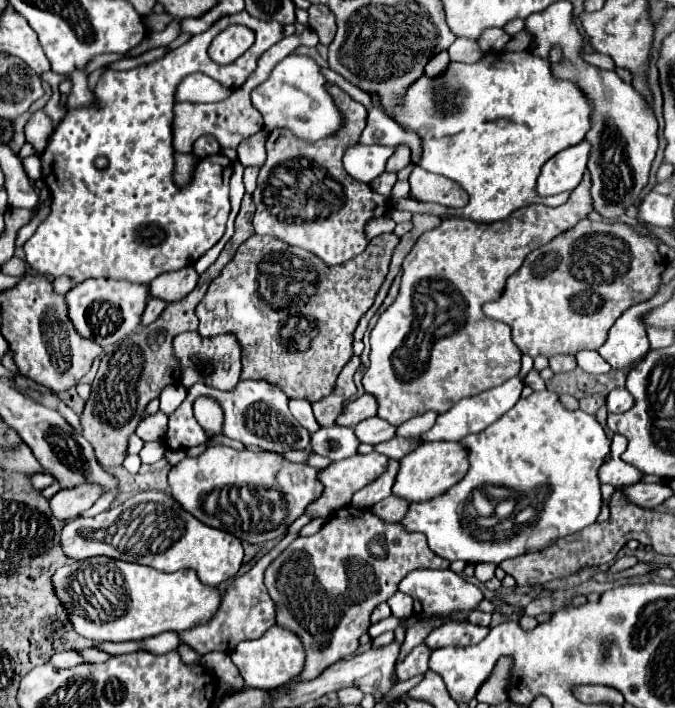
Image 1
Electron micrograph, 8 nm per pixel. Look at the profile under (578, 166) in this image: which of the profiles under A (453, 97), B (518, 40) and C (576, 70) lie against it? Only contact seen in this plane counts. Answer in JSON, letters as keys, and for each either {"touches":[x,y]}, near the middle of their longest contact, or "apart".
{"A":{"touches":[543,165]},"B":"apart","C":{"touches":[590,152]}}

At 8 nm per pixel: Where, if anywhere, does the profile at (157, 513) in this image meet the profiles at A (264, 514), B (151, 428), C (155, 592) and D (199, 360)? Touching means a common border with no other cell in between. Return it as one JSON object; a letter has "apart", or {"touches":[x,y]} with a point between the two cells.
{"A":{"touches":[200,520]},"B":"apart","C":{"touches":[150,566]},"D":"apart"}

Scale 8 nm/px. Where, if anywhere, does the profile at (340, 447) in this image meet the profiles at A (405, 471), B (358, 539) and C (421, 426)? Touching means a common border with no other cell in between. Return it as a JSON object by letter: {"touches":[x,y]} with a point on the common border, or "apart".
{"A":"apart","B":"apart","C":"apart"}

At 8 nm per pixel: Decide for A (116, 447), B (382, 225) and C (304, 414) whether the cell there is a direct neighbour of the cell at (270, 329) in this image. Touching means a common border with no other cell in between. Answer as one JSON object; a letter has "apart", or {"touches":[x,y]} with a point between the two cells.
{"A":{"touches":[214,278]},"B":{"touches":[381,233]},"C":{"touches":[301,398]}}

